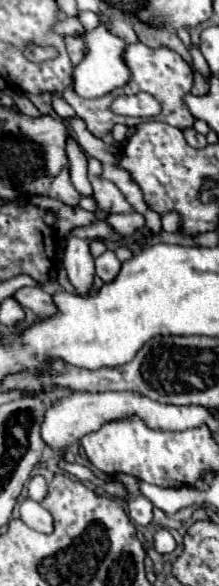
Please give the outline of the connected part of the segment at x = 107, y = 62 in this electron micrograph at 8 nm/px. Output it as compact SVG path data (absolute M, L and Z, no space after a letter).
M98 26L92 32L86 32L86 44L88 44L88 54L86 58L74 68L74 88L80 96L84 98L98 98L108 94L110 90L124 86L130 80L130 70L122 60L126 42L106 30L106 26Z

